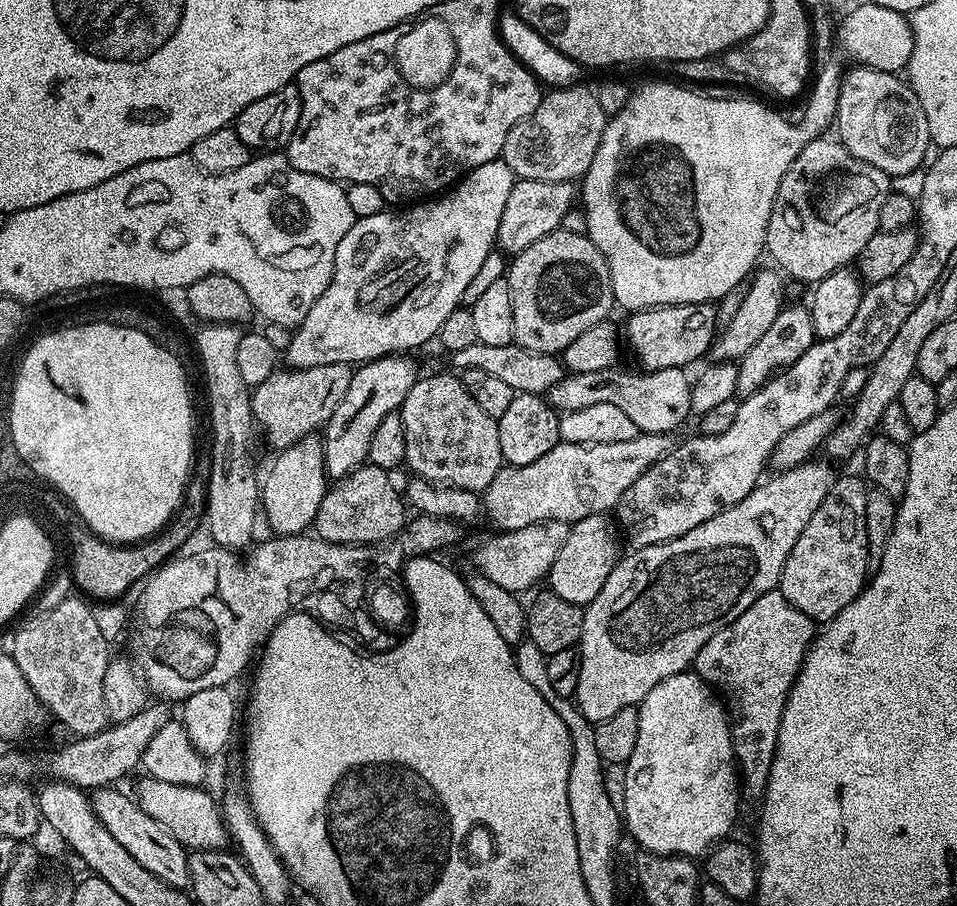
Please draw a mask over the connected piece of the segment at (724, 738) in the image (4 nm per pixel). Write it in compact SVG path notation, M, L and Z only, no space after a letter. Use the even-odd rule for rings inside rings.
M689 670L671 675L670 678L663 679L662 682L654 686L648 695L639 704L639 728L638 741L634 746L634 753L626 763L626 788L625 788L625 810L622 818L628 833L640 844L640 848L645 851L658 853L660 855L686 856L689 858L703 857L712 847L715 847L720 840L725 839L738 816L740 808L740 779L738 769L733 754L733 740L731 725L728 722L727 709L717 698L711 685L705 683L695 671Z

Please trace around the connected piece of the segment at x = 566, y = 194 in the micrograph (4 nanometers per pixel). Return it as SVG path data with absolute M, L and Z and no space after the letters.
M517 179L510 190L510 198L506 198L506 206L502 206L502 222L498 222L496 244L499 251L515 254L526 250L526 246L534 246L538 238L546 238L546 234L557 231L560 224L568 216L572 208L572 199L577 199L573 185L569 182L538 182L537 180Z

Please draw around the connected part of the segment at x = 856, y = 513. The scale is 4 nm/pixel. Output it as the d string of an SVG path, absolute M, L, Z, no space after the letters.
M841 475L822 498L822 506L814 510L814 518L806 522L806 530L794 542L794 550L786 558L786 566L780 575L778 585L779 592L784 595L786 602L802 614L806 614L814 622L827 622L833 620L864 588L869 579L868 571L868 543L866 542L866 494L868 488L865 481L859 475L844 476Z

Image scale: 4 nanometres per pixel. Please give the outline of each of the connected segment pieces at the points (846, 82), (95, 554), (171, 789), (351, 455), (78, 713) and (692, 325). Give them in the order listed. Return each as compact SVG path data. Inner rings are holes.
M852 66L840 81L834 117L834 128L840 131L838 140L845 150L884 171L889 178L919 169L932 139L922 102L914 94L911 83L900 78L895 72Z
M200 483L191 484L187 491L188 504L179 515L175 523L171 524L168 533L152 544L144 544L144 548L135 548L133 552L116 552L112 548L104 548L104 544L96 544L96 540L80 540L77 544L71 545L72 568L70 575L72 583L77 589L81 588L85 597L96 602L116 602L121 599L127 588L135 589L145 578L152 575L165 560L173 559L181 551L180 548L192 536L196 527L201 527L206 516L208 507L208 486L201 486Z
M147 774L141 775L136 784L134 799L154 822L162 822L162 826L174 839L183 844L185 849L201 852L211 848L227 849L230 844L228 827L224 824L221 805L203 787L174 786L174 782L158 782L158 778Z
M408 354L379 356L376 360L361 363L353 371L346 398L338 402L334 414L330 414L322 429L324 461L328 475L333 481L349 476L355 468L367 461L370 438L374 438L374 430L382 426L382 418L392 412L401 411L403 400L418 379L416 364L410 357Z
M69 596L54 610L37 613L15 634L10 651L47 713L79 738L107 727L102 689L112 648L99 631L91 605L78 598Z
M663 304L660 308L642 308L631 313L628 320L626 344L632 347L636 360L644 372L669 370L671 367L687 369L688 364L709 355L718 336L716 309L707 304Z

